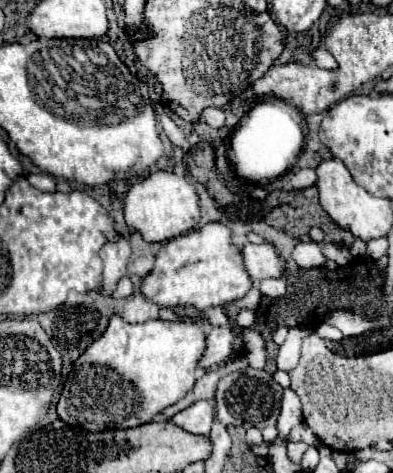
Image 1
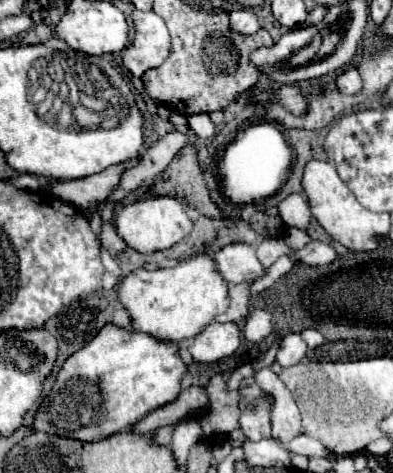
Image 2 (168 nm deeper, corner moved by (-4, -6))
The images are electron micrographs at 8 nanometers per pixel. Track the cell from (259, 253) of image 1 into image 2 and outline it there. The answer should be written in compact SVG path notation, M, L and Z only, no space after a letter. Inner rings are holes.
M232 243L214 253L216 267L224 281L244 283L262 277L262 265L256 257L256 251L246 243Z

